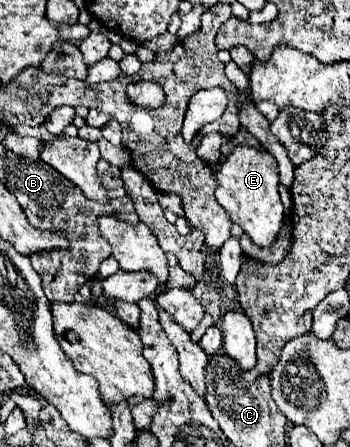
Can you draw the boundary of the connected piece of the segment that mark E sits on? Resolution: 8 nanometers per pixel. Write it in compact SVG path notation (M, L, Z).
M236 146L232 154L222 162L216 172L216 198L226 208L232 222L240 224L252 242L258 246L270 246L282 224L282 202L278 194L278 166L276 158L266 148Z

